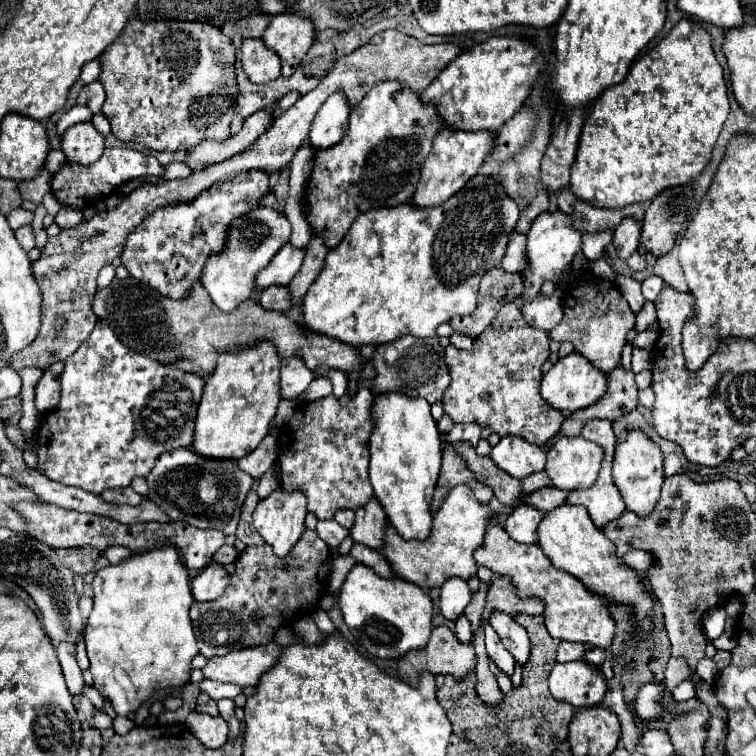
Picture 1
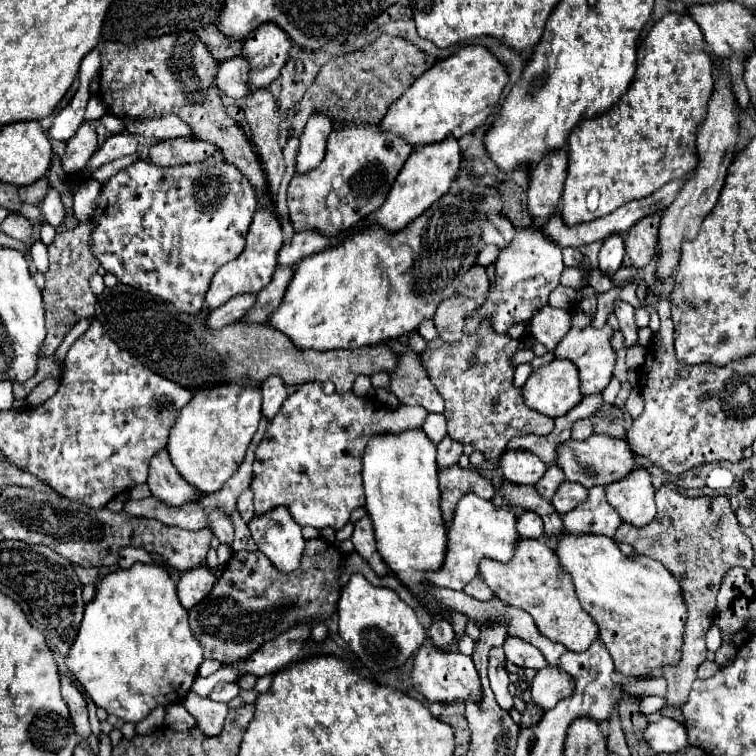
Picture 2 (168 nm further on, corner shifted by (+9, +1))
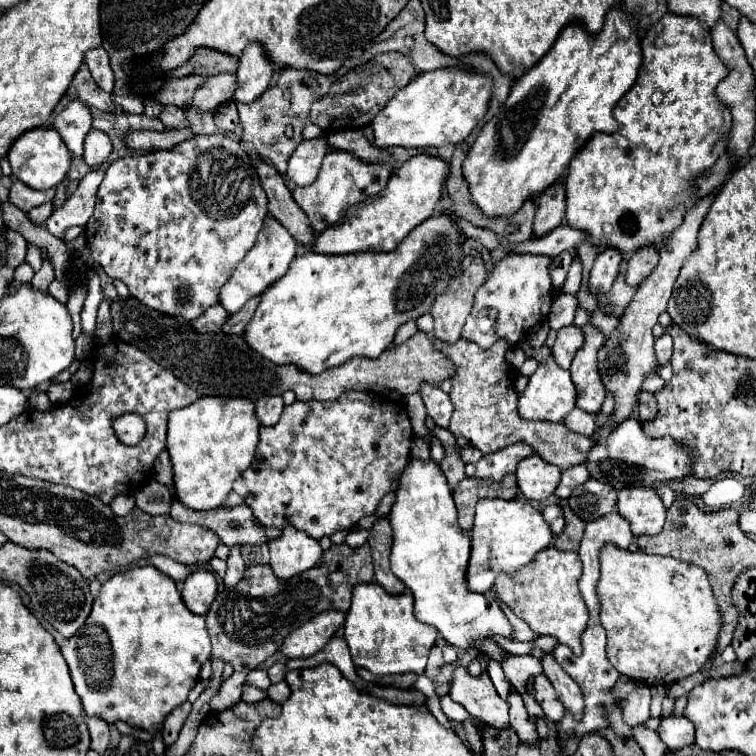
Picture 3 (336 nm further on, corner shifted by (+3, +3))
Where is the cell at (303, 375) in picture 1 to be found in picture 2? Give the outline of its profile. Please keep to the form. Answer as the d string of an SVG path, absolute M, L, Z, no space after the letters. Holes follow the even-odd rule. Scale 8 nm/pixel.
M280 376L266 378L264 384L262 384L262 396L264 396L264 400L262 400L262 414L266 418L276 416L280 412L282 404L284 404L286 396L288 396L286 384L282 382L282 378Z

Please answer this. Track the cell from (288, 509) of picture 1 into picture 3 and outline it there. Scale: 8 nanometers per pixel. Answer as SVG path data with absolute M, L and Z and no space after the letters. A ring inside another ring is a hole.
M292 526L282 530L282 538L270 542L270 566L282 580L314 568L320 556L322 548L318 540L306 536L306 532L298 532Z

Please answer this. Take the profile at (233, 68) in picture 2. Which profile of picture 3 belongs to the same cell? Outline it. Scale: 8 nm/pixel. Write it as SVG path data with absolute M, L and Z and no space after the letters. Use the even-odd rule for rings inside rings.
M216 74L206 78L198 90L194 92L188 108L196 110L196 112L210 112L214 108L218 108L224 102L232 100L234 94L234 74Z

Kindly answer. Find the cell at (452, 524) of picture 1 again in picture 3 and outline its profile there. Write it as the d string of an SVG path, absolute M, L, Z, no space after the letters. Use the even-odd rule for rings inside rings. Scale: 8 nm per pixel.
M484 498L476 504L476 520L472 538L472 556L468 564L468 588L474 592L488 592L498 574L514 574L518 568L536 560L536 554L548 548L554 540L550 526L544 522L542 512L530 500L490 500Z

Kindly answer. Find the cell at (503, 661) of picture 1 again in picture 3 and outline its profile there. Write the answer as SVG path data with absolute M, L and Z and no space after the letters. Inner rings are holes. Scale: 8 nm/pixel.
M516 690L510 694L508 704L510 704L510 726L518 734L520 744L540 748L540 736L536 732L536 724L530 720L530 716L528 716L528 712L524 708L522 696Z

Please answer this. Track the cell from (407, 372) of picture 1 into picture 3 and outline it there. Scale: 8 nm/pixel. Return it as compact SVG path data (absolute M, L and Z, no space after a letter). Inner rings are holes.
M422 384L420 396L422 396L426 410L428 410L428 416L434 420L434 424L440 428L448 428L450 416L452 416L450 396L446 392L442 392L440 388L430 386L430 384Z

